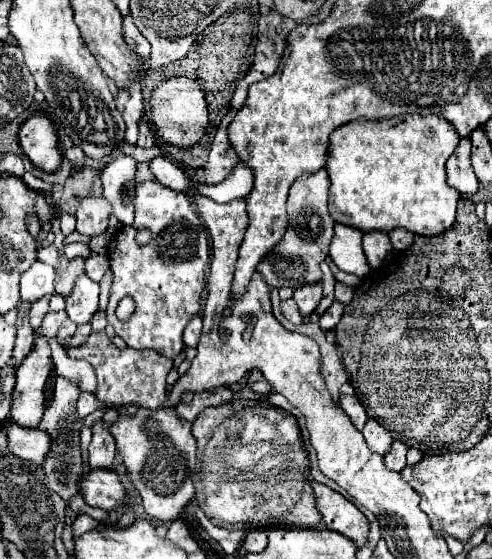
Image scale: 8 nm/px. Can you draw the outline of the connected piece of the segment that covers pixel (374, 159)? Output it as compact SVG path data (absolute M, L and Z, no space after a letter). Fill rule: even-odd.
M403 114L385 120L357 118L343 124L331 134L331 148L325 166L331 178L329 212L333 220L361 232L389 232L391 228L405 228L421 236L443 234L455 222L455 208L461 198L461 194L445 182L445 162L455 152L457 144L459 134L453 124L435 114Z

